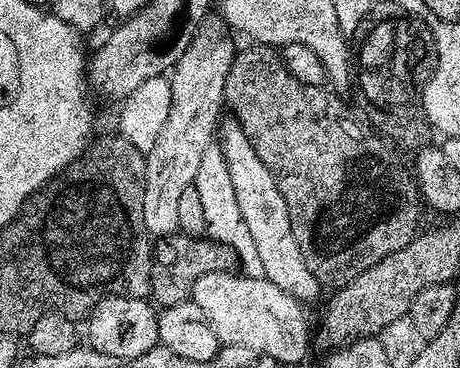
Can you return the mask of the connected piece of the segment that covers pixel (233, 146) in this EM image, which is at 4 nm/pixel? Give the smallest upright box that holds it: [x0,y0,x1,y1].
[218,122,322,305]

